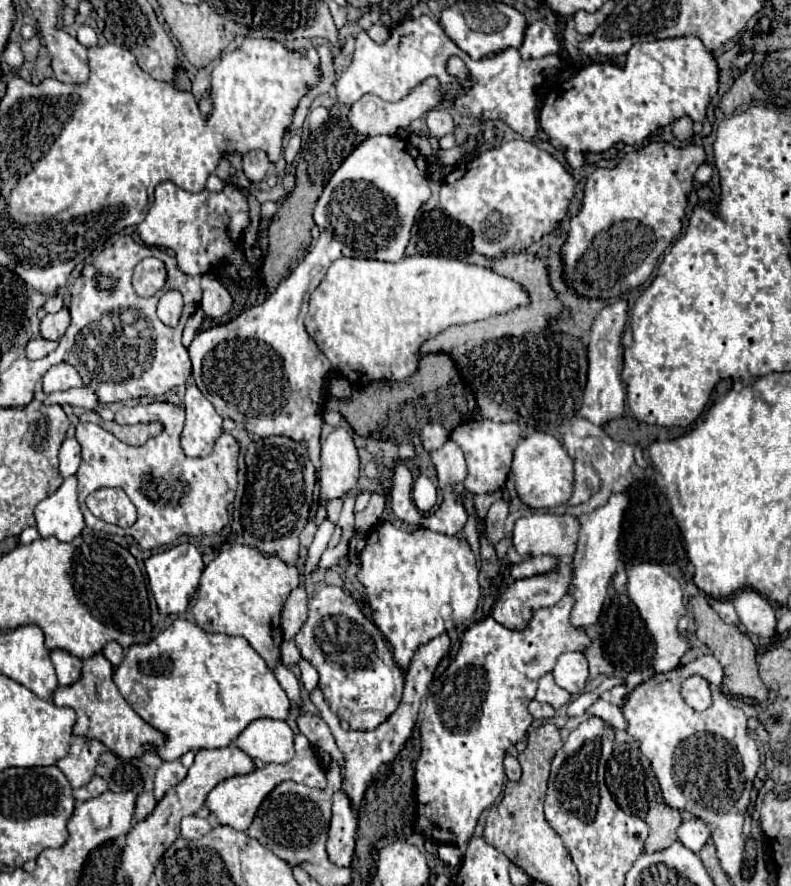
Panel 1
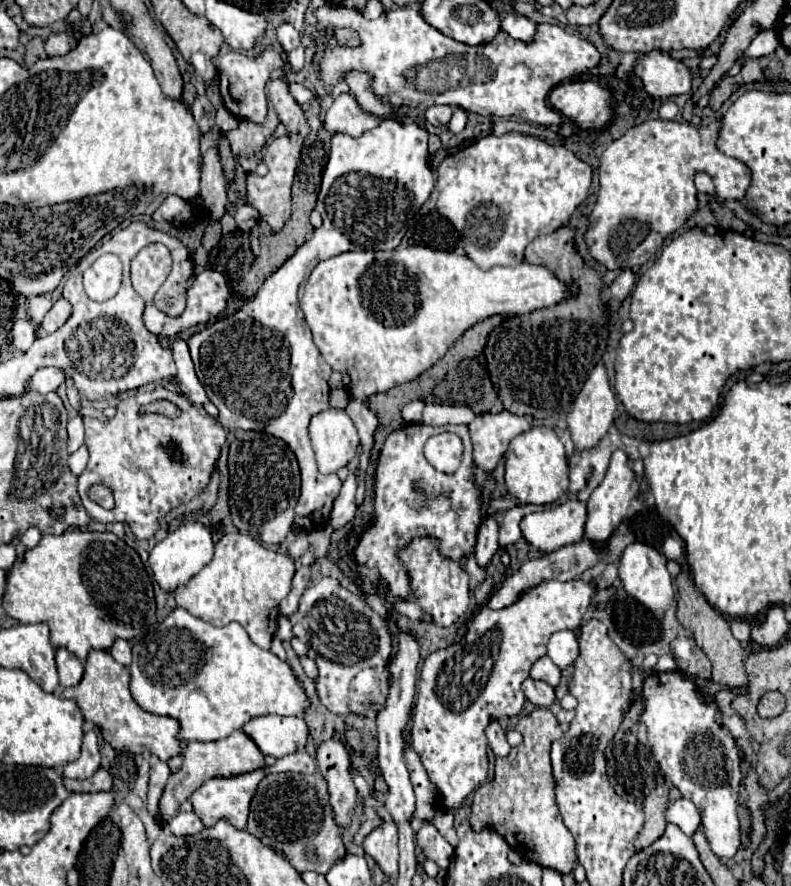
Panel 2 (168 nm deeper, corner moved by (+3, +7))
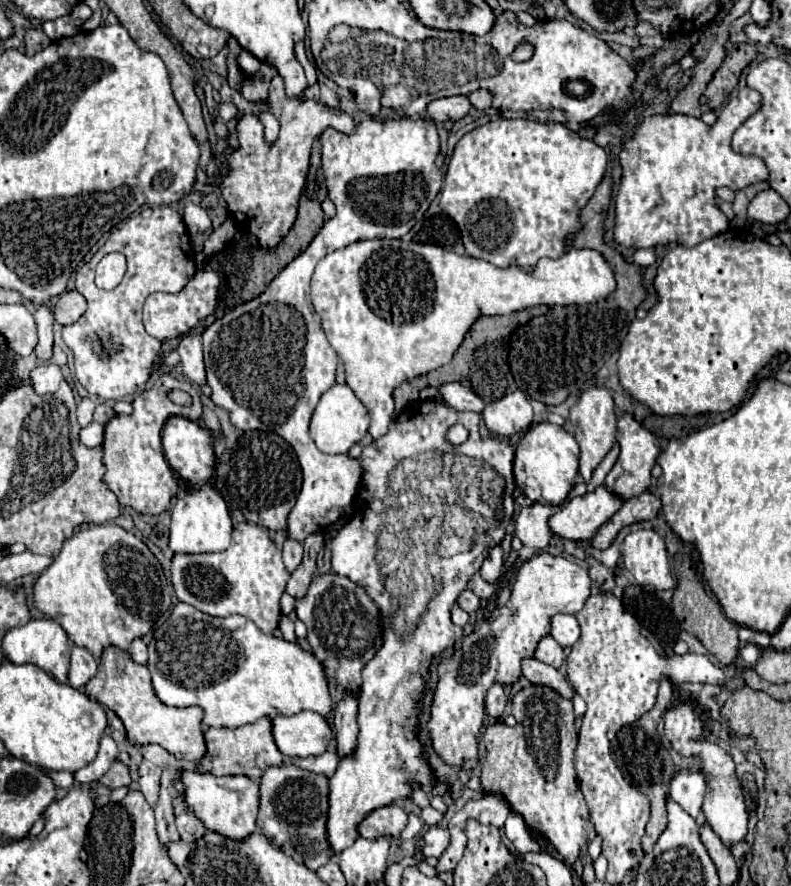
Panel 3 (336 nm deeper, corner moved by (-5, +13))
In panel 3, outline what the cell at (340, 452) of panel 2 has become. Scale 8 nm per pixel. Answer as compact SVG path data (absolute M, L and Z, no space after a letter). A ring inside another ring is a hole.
M334 383L318 401L318 407L310 421L310 437L314 439L316 447L322 453L330 453L330 455L348 453L348 449L364 437L364 433L368 431L368 423L370 423L370 415L362 405L362 401L358 401L354 391L346 383L344 385Z

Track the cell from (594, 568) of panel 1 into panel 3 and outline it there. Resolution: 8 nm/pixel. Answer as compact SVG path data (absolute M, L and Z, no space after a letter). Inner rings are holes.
M622 413L618 417L616 441L620 443L620 457L618 457L616 465L612 467L612 471L606 475L606 487L612 493L620 495L622 499L630 499L634 495L644 493L650 487L650 471L652 471L658 455L662 453L662 445L658 443L656 435L650 433L648 429L644 429L642 423L636 421L630 413Z

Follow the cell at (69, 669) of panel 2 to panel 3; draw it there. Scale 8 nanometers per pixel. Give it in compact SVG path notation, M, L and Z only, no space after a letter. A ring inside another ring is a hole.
M74 647L72 649L72 661L70 661L70 673L68 673L68 683L78 689L84 691L84 685L96 675L98 671L98 663L92 657L92 653L84 647Z

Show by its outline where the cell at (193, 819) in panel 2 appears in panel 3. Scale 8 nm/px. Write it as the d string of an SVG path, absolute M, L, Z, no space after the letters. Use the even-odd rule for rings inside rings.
M184 811L182 815L178 815L178 817L176 817L176 827L178 827L180 839L182 839L182 841L186 841L186 843L198 841L198 839L202 839L202 837L204 837L204 833L206 833L204 825L202 825L196 817L192 817L190 813L186 813L186 811Z

